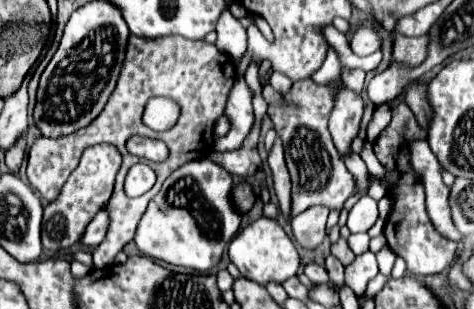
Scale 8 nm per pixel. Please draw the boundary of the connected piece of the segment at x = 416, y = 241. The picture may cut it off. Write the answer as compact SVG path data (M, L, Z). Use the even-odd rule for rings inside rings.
M397 104L393 108L393 118L391 118L389 126L379 134L379 138L375 142L375 154L379 156L379 162L385 168L383 186L387 188L387 196L393 200L393 208L386 220L383 234L385 234L387 246L407 262L407 272L413 276L419 276L419 278L437 274L437 272L449 268L453 264L455 252L457 252L457 242L439 234L435 230L435 226L431 224L429 214L425 210L425 192L423 192L421 176L411 166L409 144L413 140L425 140L425 138L427 138L427 132L419 126L419 122L415 120L409 106Z

